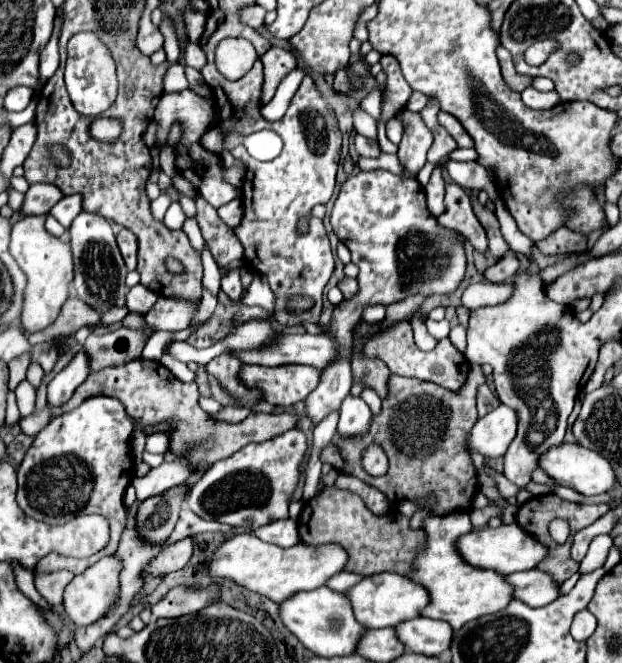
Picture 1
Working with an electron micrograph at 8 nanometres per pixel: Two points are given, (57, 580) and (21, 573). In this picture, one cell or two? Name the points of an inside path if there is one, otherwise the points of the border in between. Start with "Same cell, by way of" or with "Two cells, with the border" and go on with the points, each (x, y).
Two cells, with the border (35, 574), (34, 579), (36, 589), (47, 599), (47, 601), (53, 606), (55, 610)

